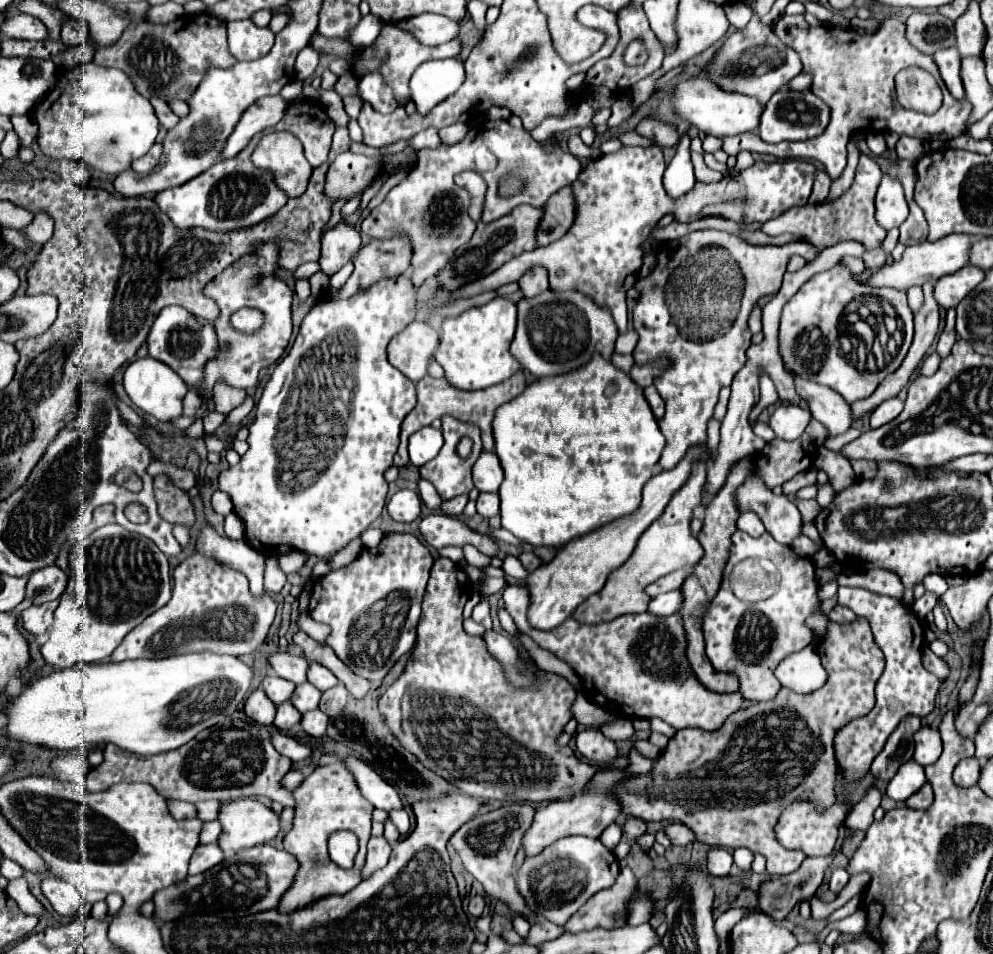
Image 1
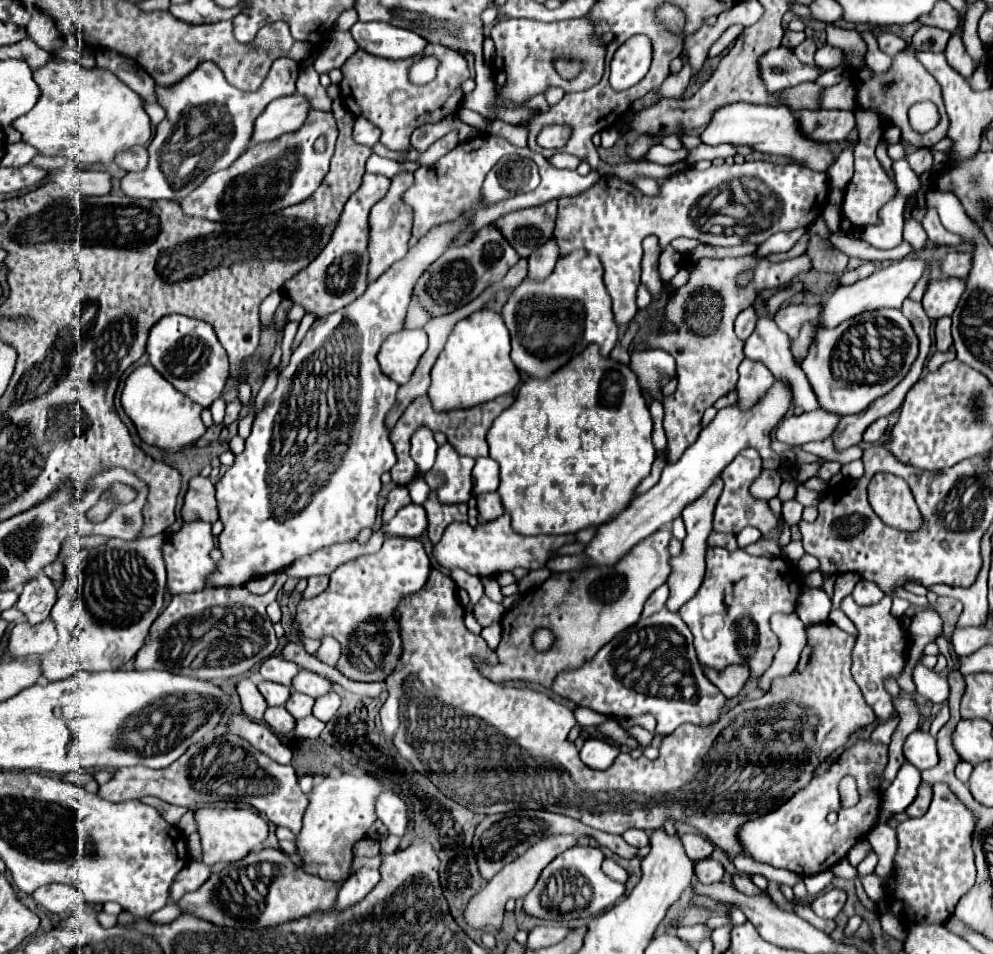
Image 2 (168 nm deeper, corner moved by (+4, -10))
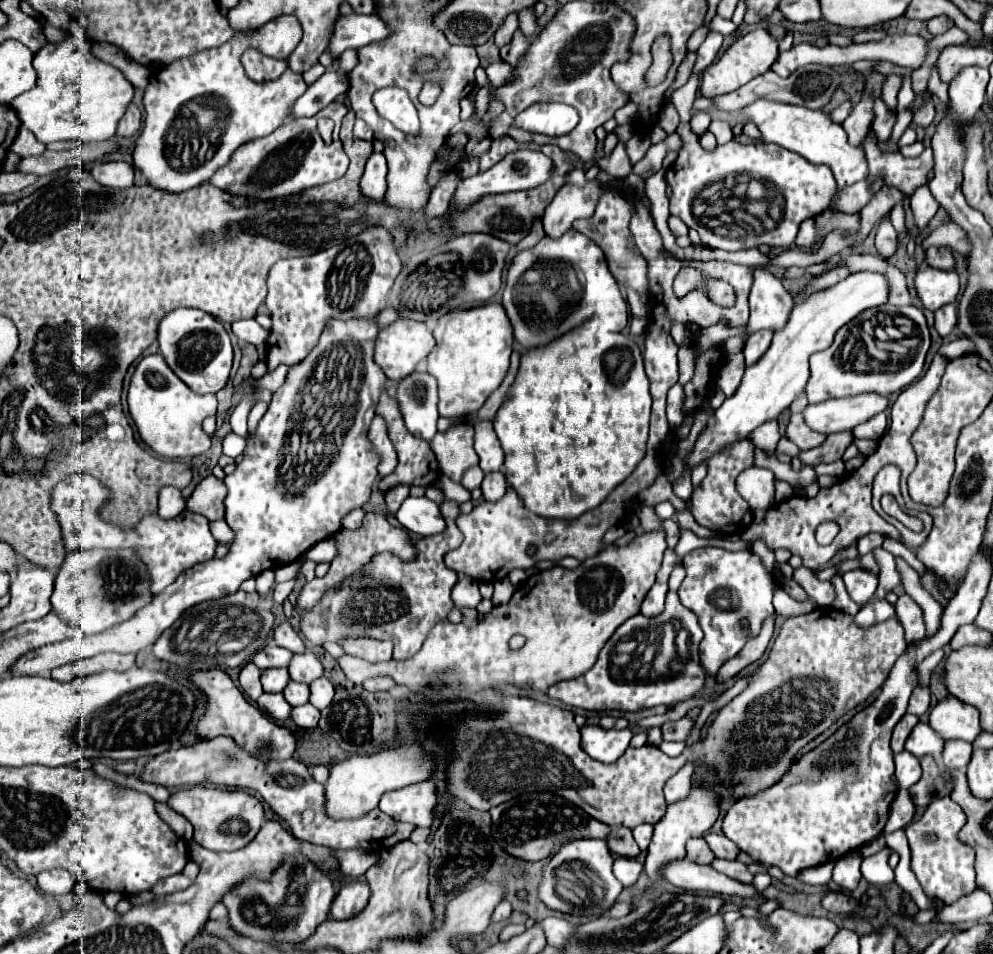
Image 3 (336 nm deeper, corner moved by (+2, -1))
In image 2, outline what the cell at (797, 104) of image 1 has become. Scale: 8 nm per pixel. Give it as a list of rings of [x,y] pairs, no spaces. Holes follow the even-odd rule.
[[[794,111],[802,135],[822,143],[844,143],[856,129],[852,111]]]

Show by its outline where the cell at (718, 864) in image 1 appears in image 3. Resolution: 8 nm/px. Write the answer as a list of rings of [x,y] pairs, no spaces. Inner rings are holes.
[[[700,836],[700,838],[690,838],[690,842],[686,844],[686,858],[696,864],[710,864],[714,860],[714,854]]]

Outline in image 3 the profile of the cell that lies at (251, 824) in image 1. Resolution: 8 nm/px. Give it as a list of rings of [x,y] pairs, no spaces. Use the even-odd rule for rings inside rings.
[[[206,786],[182,788],[174,792],[166,804],[194,826],[194,840],[212,852],[232,852],[244,848],[248,842],[252,842],[252,838],[258,834],[260,826],[266,820],[262,802],[244,790],[228,792]]]

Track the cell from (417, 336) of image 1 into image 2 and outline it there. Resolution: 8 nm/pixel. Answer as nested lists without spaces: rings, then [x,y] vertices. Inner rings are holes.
[[[424,329],[398,331],[382,343],[382,349],[378,353],[380,367],[392,381],[404,385],[410,381],[410,375],[414,373],[426,347],[428,337]]]

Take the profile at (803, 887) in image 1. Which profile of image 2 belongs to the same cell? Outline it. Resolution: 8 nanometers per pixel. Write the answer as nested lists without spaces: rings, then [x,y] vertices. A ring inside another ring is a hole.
[[[736,875],[736,877],[734,877],[734,887],[736,887],[738,891],[742,891],[744,895],[768,895],[766,891],[760,891],[760,889],[750,881],[750,877],[746,877],[746,875]]]

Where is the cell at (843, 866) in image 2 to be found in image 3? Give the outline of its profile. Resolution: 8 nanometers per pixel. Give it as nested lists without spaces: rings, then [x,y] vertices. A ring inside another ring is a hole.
[[[886,846],[880,852],[862,860],[862,876],[866,878],[868,884],[884,888],[894,880],[894,870],[888,866],[890,854],[892,854],[892,850]]]

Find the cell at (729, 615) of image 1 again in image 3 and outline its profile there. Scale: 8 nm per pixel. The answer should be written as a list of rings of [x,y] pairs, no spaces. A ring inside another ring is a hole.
[[[718,546],[696,548],[684,556],[684,566],[686,566],[686,578],[678,590],[678,596],[680,596],[680,602],[686,608],[690,608],[700,620],[700,626],[704,630],[704,640],[700,642],[700,664],[704,666],[704,670],[710,676],[716,676],[720,666],[726,660],[734,658],[744,648],[748,638],[756,636],[760,632],[762,622],[774,612],[772,576],[764,570],[760,558],[754,552],[750,552],[748,548],[738,550],[738,552],[730,552],[730,550],[718,548]]]

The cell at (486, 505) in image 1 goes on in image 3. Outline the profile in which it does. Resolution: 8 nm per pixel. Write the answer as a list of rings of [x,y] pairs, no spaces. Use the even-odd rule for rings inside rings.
[[[496,472],[496,474],[486,474],[484,480],[482,480],[482,494],[484,494],[484,500],[488,502],[496,502],[504,496],[508,484],[506,484],[506,478],[502,472]]]

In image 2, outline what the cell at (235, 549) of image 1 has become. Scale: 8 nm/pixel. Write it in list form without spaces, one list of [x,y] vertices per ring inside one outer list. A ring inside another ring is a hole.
[[[190,521],[180,527],[178,533],[168,535],[162,553],[164,553],[164,563],[168,571],[168,591],[172,595],[178,593],[194,593],[202,591],[208,587],[208,579],[214,573],[216,563],[210,557],[210,551],[214,549],[214,537],[210,531],[210,523],[206,521]]]

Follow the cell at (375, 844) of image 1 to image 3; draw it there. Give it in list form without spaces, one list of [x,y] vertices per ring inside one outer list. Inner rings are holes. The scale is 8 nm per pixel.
[[[364,880],[346,882],[336,894],[330,914],[334,920],[352,918],[360,914],[360,910],[364,910],[364,906],[368,904],[368,898],[370,898],[370,886]]]

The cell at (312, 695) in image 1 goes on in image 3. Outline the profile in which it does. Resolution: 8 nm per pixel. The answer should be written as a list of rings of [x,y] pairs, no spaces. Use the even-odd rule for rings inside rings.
[[[288,682],[288,686],[284,688],[284,698],[290,706],[302,706],[308,702],[308,696],[310,696],[310,688],[306,684],[300,684],[300,682]]]

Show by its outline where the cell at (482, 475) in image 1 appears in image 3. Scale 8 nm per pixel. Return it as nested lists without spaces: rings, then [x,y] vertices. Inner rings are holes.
[[[478,422],[476,426],[476,452],[480,456],[480,468],[484,472],[496,472],[502,470],[504,464],[504,452],[496,438],[496,432],[492,428],[492,422]]]

